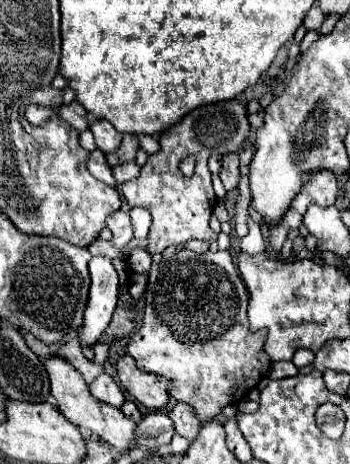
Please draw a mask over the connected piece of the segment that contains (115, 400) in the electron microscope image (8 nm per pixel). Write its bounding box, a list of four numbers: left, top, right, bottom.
[91,373,125,407]

